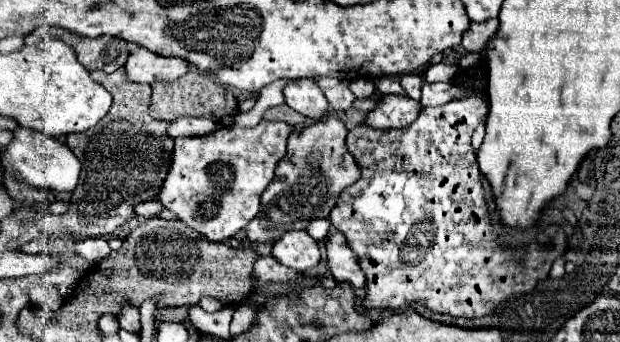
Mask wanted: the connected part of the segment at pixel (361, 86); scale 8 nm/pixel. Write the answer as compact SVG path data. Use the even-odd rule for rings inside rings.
M362 77L356 81L350 81L350 89L358 99L366 99L374 95L374 81L370 77Z

